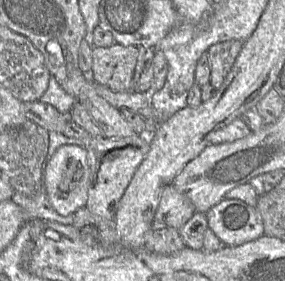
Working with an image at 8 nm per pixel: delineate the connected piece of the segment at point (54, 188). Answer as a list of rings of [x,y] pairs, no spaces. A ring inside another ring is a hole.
[[[77,145],[60,146],[47,162],[44,187],[51,207],[61,216],[74,214],[85,207],[91,183],[91,170],[86,149]]]

